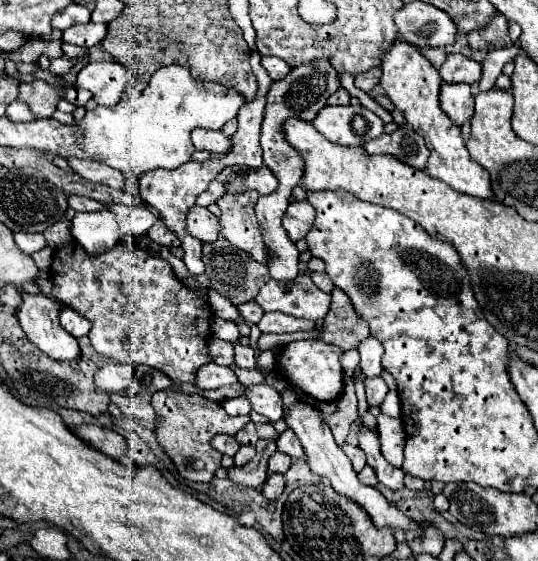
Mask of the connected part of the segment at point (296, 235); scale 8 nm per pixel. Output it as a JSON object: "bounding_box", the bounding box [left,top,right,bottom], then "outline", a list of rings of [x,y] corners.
{"bounding_box":[282,201,314,241],"outline":[[[292,201],[284,213],[282,227],[292,241],[300,241],[312,229],[314,207],[308,201]]]}

